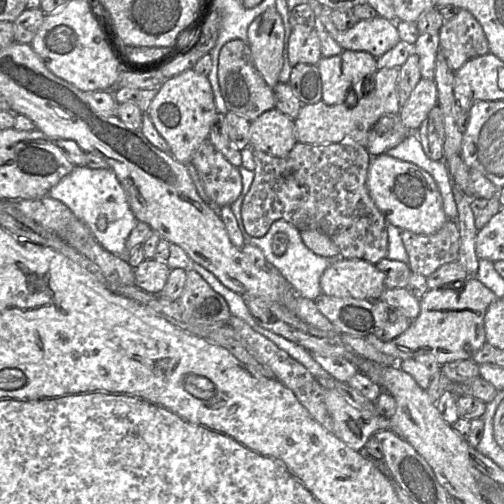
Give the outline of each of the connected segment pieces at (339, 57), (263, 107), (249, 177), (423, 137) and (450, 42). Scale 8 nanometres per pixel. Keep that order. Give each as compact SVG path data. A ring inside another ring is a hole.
M342 50L330 57L321 57L318 69L322 98L327 105L351 104L367 92L363 84L378 70L377 58L366 51Z
M233 39L223 45L218 58L217 77L228 112L253 121L265 111L275 108L274 92L256 69L247 41Z
M243 166L238 167L238 169L242 178L242 191L239 198L230 205L230 208L235 216L241 234L245 238L245 242L258 247L262 251L268 266L279 271L282 274L282 276L289 282L289 284L292 286L292 288L298 295L308 298L310 300L317 299L322 294L322 290L320 287L320 278L323 272L326 270L327 267L330 266L330 264L333 261L335 261L338 258L342 258L341 255L339 255L338 257L322 257L316 255L311 250L309 250L307 246L303 243L300 236L300 230L292 224L290 224L289 222L282 219L274 221L271 224L268 232L264 236L259 238L250 236L245 231L245 228L243 226L243 221L241 217L241 206L243 203L243 199L247 194L247 191L251 187L255 174L254 170L247 170ZM279 232L285 233L287 235L288 245L283 255L276 256L272 252L271 244L273 236Z
M438 105L430 110L416 131L416 136L428 158L434 161L444 160L444 123L442 111Z
M466 9L444 21L439 30L439 50L455 72L466 61L489 52L483 28Z

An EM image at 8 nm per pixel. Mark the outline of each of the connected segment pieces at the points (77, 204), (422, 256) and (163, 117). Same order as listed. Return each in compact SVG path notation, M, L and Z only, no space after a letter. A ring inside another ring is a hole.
M75 166L50 189L48 195L65 204L91 230L105 250L117 256L123 254L126 240L138 220L130 209L121 183L110 168L91 169L86 166Z
M447 219L443 226L432 234L401 230L401 239L412 273L427 277L440 266L458 260L460 236L456 219Z
M193 68L164 80L147 109L153 125L168 143L170 153L183 164L191 163L196 149L208 138L216 113L208 76L196 73Z

